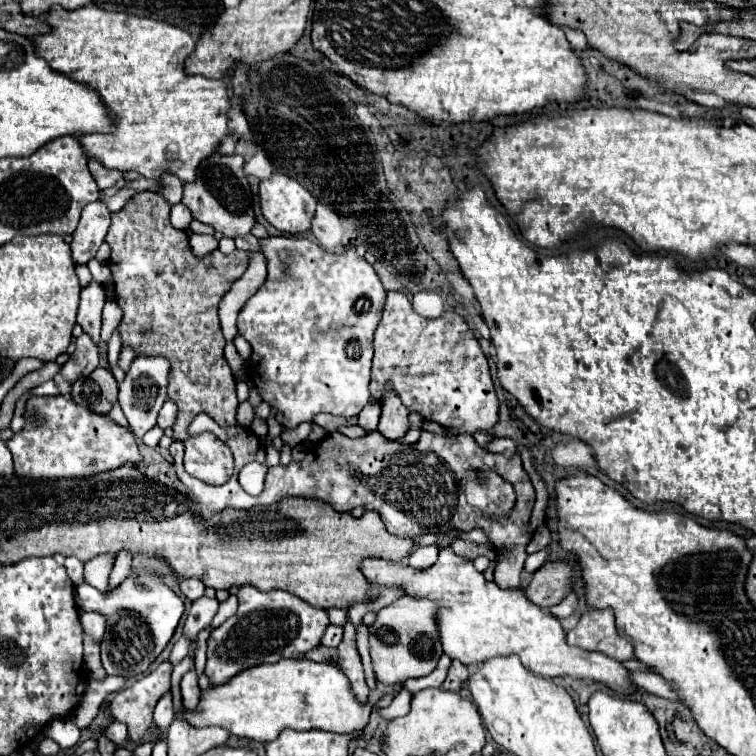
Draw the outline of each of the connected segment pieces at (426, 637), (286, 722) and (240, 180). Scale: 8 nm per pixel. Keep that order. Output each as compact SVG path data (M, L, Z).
M400 596L396 602L376 612L376 622L374 626L368 626L368 630L374 674L380 682L390 686L404 684L408 678L428 676L444 654L436 628L436 602L430 598Z
M308 658L280 660L276 664L260 664L250 670L242 670L230 682L204 692L194 712L184 712L184 718L196 728L220 726L234 736L258 740L258 742L272 742L284 728L296 728L296 730L320 728L320 730L338 732L338 734L354 734L364 730L364 726L368 724L368 716L370 716L370 706L360 704L356 700L350 680L340 666L318 664Z
M212 154L198 166L196 180L192 184L184 184L182 204L190 208L196 220L212 226L216 232L222 232L228 238L250 234L256 224L256 218L252 210L250 184L244 174L244 158L238 154Z

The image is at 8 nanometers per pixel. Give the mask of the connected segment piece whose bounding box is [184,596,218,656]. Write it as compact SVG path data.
M202 596L198 600L192 602L192 608L190 608L190 614L186 618L186 624L184 624L184 634L190 636L192 640L192 648L190 648L190 656L194 656L194 648L196 648L196 634L208 626L212 622L212 618L216 616L218 612L218 600L216 598L208 598L208 596Z

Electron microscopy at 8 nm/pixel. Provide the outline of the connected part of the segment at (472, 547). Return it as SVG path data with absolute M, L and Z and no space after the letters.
M456 538L456 540L450 544L450 548L452 548L458 556L468 556L468 558L474 558L474 556L484 554L490 559L490 561L495 558L495 552L490 550L487 546L484 546L483 544L477 545L472 542L464 542L462 538Z

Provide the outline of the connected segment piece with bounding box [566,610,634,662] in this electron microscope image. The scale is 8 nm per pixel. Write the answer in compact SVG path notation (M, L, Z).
M590 610L582 614L578 624L572 630L568 630L566 640L572 646L608 654L618 662L634 658L632 644L626 638L622 638L614 626L612 610Z

